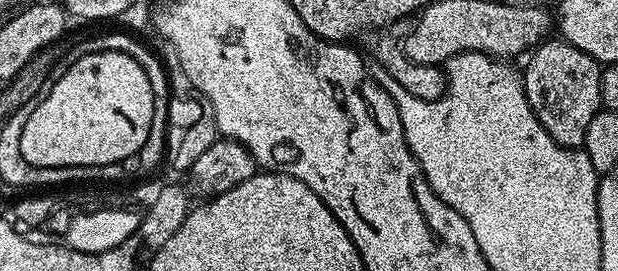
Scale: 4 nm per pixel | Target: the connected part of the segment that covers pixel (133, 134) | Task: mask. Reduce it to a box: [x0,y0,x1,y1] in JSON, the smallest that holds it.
[19,51,155,165]

